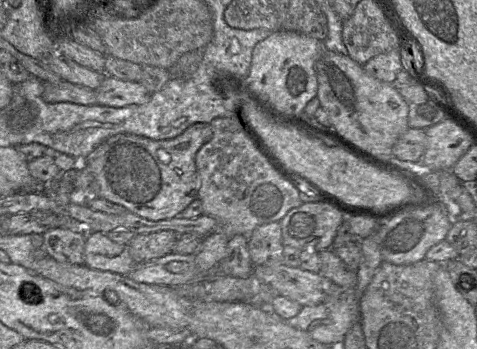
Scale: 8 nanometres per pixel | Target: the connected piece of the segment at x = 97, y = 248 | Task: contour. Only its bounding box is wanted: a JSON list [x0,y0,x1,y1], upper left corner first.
[84,232,136,275]

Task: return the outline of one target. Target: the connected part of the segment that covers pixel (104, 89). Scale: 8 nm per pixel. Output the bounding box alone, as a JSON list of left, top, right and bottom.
[95,75,152,108]

